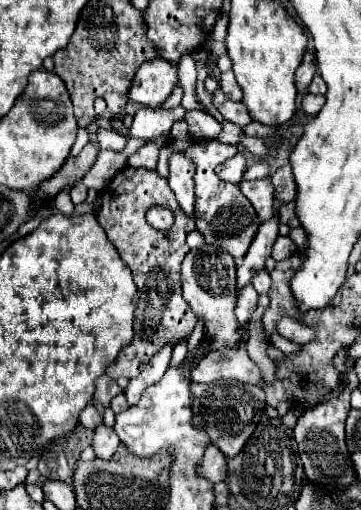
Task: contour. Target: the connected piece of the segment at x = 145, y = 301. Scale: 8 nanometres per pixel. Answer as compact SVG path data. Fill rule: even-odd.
M126 168L102 190L98 222L104 226L106 236L116 246L120 258L132 270L134 282L140 290L140 302L134 318L134 340L120 350L106 374L112 378L136 378L148 360L166 344L166 340L176 344L180 338L188 336L196 324L196 314L188 308L180 288L180 262L190 250L186 236L192 230L192 220L178 206L166 178L160 178L154 170L136 168L136 172L130 172L130 168ZM154 204L168 206L174 212L176 222L172 228L162 232L146 222L144 214Z

